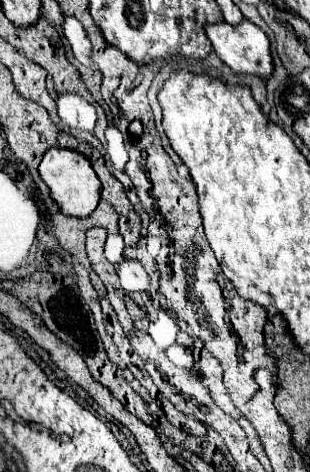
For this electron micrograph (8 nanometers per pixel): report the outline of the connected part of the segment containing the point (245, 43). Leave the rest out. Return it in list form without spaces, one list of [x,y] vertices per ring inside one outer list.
[[[241,21],[237,27],[229,25],[229,23],[215,23],[215,25],[207,25],[205,33],[213,45],[213,51],[217,53],[217,57],[235,73],[235,75],[257,75],[263,81],[267,81],[273,73],[275,73],[275,65],[273,65],[273,57],[271,57],[271,43],[269,37],[251,21]]]

